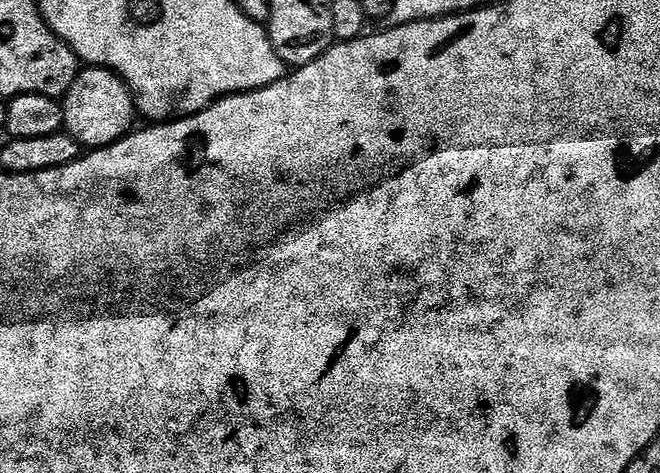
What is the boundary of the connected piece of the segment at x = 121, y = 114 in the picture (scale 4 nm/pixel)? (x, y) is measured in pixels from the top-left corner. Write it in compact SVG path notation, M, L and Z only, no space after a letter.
M85 67L76 75L74 86L62 97L64 109L64 127L67 132L88 150L105 148L118 142L133 131L132 119L137 119L136 104L132 100L132 91L117 72L108 68Z

